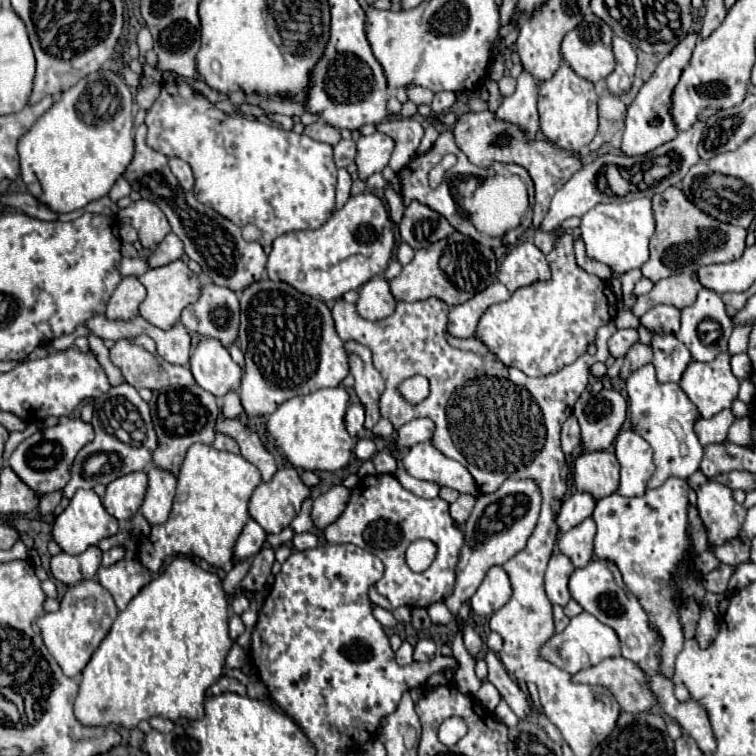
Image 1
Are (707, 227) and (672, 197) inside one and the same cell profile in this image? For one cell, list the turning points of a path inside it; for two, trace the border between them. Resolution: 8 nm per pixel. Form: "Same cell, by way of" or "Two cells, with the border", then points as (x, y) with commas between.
Same cell, by way of (681, 215)

